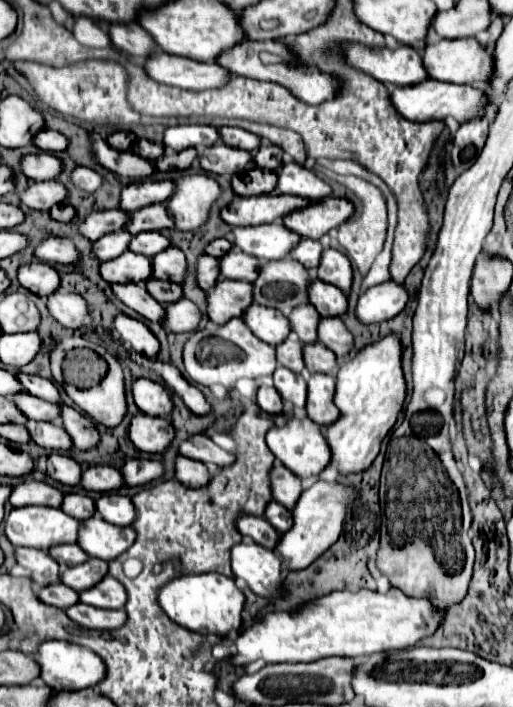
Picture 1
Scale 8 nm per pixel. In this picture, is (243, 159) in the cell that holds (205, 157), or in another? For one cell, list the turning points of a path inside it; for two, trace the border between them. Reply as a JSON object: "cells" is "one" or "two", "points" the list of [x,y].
{"cells":"one","points":[[224,151]]}

